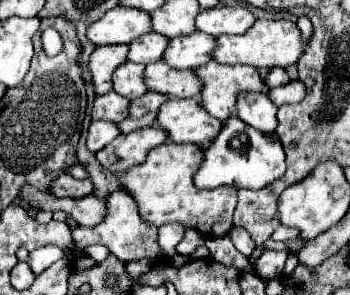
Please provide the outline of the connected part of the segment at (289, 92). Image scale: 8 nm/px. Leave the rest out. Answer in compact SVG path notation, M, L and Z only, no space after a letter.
M292 80L284 86L278 86L278 88L272 88L270 90L270 100L276 104L276 106L282 106L282 104L296 104L296 102L302 102L306 94L306 86L300 82L300 80Z

